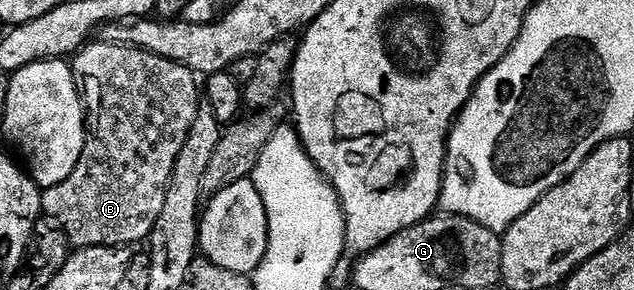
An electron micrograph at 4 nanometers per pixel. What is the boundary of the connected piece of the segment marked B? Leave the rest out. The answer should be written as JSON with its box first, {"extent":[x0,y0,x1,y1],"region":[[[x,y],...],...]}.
{"extent":[43,40,202,247],"region":[[[99,40],[89,41],[74,55],[70,65],[90,119],[90,133],[78,168],[74,168],[62,184],[54,184],[43,191],[43,213],[66,232],[73,247],[135,247],[135,242],[152,237],[162,204],[166,204],[166,188],[174,164],[178,164],[178,152],[182,152],[182,144],[186,144],[186,136],[190,136],[190,128],[194,128],[194,120],[202,105],[197,75],[162,56]]]}

